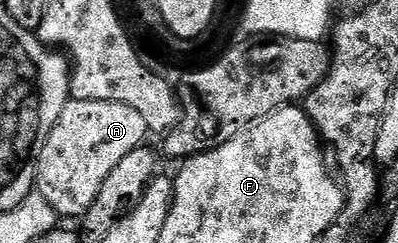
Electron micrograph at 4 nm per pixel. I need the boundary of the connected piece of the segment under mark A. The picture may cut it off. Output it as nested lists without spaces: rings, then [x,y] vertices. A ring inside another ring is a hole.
[[[106,100],[69,101],[40,153],[40,165],[36,168],[38,193],[49,202],[61,219],[83,219],[84,213],[98,200],[106,178],[130,152],[134,152],[134,148],[145,145],[147,138],[144,137],[149,137],[149,134],[146,120],[142,120],[141,114],[134,112],[134,108],[126,108],[126,104],[110,104]]]

